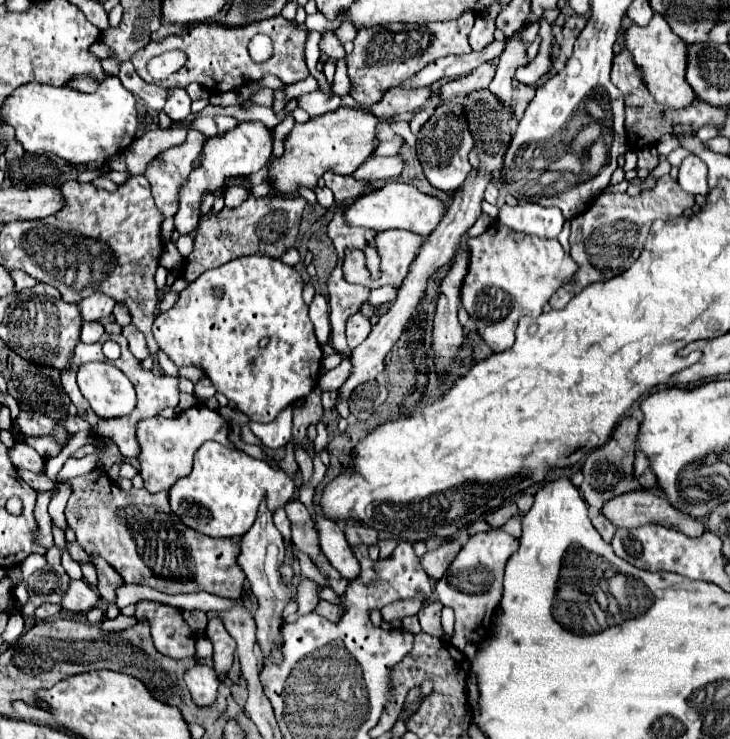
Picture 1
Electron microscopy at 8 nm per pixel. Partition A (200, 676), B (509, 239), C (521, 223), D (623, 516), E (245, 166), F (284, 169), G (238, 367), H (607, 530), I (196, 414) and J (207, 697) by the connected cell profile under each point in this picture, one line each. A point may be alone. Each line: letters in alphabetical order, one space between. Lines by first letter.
A J
B
C
D
E
F
G
H
I

